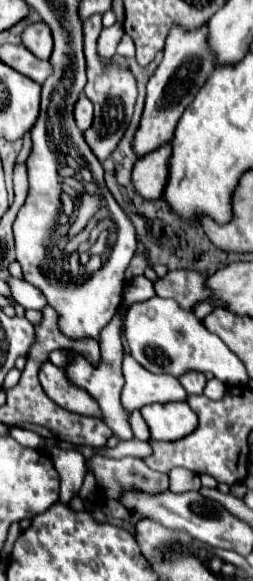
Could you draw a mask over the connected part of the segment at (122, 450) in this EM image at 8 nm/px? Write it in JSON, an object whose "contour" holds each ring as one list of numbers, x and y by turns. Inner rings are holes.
{"contour":[[133,438,129,441,121,441,113,449,102,447,99,449,98,454,116,459,126,456,134,456,144,459,152,454,152,448,147,441,141,441]]}

